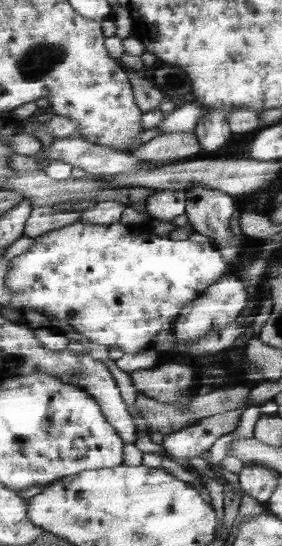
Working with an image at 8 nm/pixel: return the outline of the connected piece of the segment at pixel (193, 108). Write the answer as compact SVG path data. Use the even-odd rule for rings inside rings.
M196 100L177 106L164 118L160 126L157 126L162 130L159 135L195 131L199 119L205 114L206 108Z

